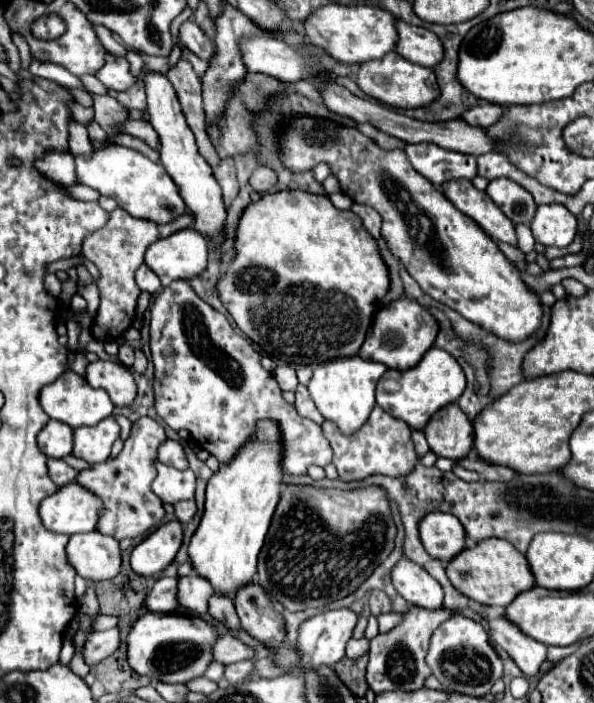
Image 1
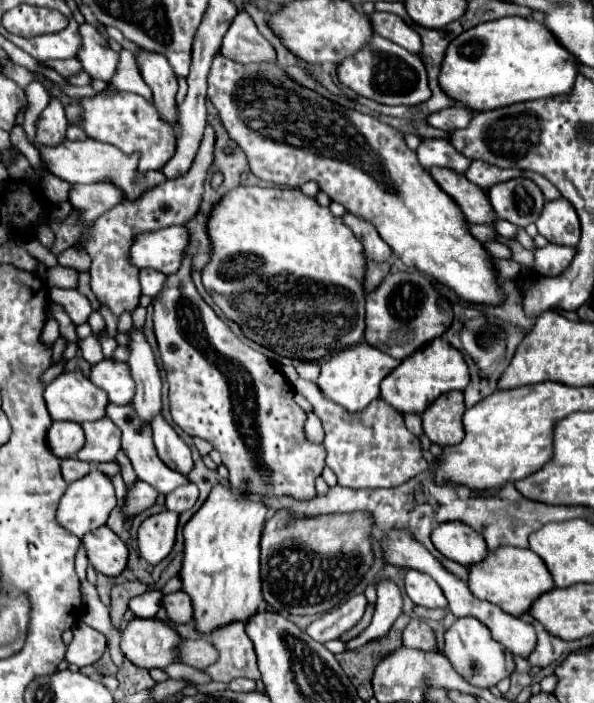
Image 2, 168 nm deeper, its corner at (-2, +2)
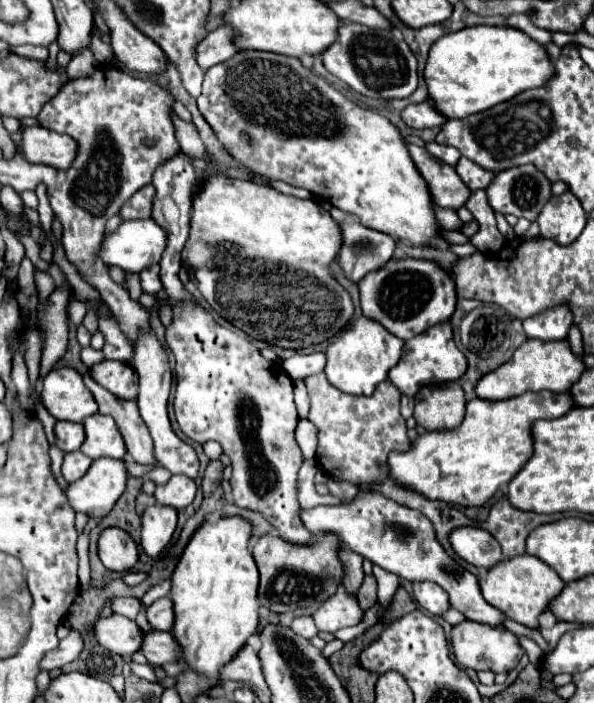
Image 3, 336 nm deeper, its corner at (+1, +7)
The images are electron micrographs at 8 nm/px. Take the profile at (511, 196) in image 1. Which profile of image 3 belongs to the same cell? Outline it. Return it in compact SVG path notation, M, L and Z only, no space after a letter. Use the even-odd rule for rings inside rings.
M519 165L519 167L499 171L495 175L493 183L487 187L487 197L489 197L489 205L493 207L493 211L503 213L503 215L511 213L515 217L525 217L529 221L535 221L541 207L551 197L551 181L545 179L545 175L541 175L541 171L537 171L537 167Z

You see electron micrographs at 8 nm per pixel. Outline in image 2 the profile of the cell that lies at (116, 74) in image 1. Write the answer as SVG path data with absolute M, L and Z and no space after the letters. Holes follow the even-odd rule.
M90 24L80 26L80 36L82 36L82 48L80 56L76 60L82 64L82 68L98 80L108 82L118 66L118 52L114 52L106 38L98 34L98 30Z

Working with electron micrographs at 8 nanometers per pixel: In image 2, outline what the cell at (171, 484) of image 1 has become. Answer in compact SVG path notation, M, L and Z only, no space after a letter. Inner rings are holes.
M110 402L110 404L106 406L106 416L120 428L120 432L122 432L122 450L124 450L124 454L128 456L128 460L132 462L132 466L134 466L134 470L136 470L136 474L138 474L140 480L152 484L160 494L168 494L168 492L172 492L174 488L178 488L178 486L182 486L182 484L188 484L188 478L184 478L180 472L172 472L172 470L158 458L156 448L154 448L154 444L152 444L152 430L150 430L150 424L144 422L144 420L136 414L136 410L134 410L132 404L128 404L128 406L126 406L126 404L124 404L124 406L118 406L118 404L112 404L112 402Z

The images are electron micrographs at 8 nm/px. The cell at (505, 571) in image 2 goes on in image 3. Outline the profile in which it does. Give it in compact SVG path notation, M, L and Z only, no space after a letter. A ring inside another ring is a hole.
M529 553L517 555L515 559L505 559L493 565L481 579L481 593L487 603L501 609L509 619L525 625L525 627L539 627L537 617L547 609L547 603L559 595L563 589L563 581L557 573L551 571L549 565L541 563L541 559L535 559Z

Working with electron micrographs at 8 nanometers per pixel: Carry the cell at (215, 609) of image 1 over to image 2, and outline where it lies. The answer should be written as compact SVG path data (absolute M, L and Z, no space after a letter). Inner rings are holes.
M234 622L224 628L218 628L210 634L210 640L216 640L218 660L202 672L206 672L214 682L228 684L234 678L260 680L254 646L244 632L244 624Z

